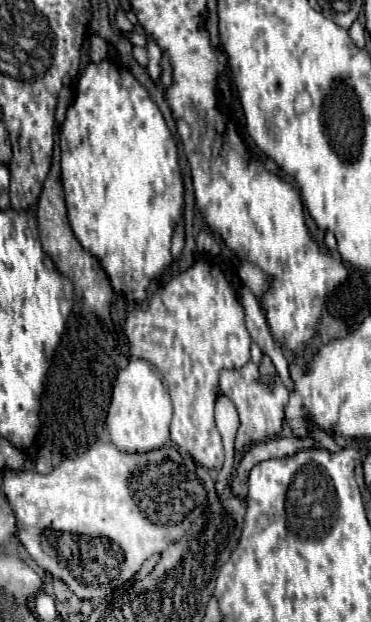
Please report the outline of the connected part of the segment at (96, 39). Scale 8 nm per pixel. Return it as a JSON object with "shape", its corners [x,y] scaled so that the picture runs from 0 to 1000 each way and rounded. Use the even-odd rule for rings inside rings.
{"shape":[[[253,55],[243,61],[240,95],[278,98],[288,92],[288,69],[270,58]]]}

